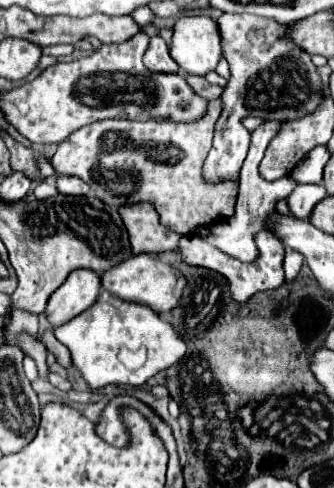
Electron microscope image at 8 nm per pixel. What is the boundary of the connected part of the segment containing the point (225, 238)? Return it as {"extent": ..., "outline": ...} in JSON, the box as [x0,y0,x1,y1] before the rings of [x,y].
{"extent":[196,121,296,263],"outline":[[[264,121],[254,133],[252,133],[252,141],[250,141],[250,151],[248,151],[248,157],[242,165],[242,171],[240,171],[240,197],[238,197],[238,203],[236,203],[236,215],[230,217],[228,221],[218,221],[216,225],[210,225],[208,227],[201,227],[198,229],[196,236],[202,238],[216,247],[220,247],[224,253],[232,255],[234,259],[238,261],[244,261],[244,263],[254,263],[258,259],[258,247],[256,247],[256,241],[254,241],[254,235],[252,233],[260,233],[265,229],[266,215],[276,211],[276,203],[280,199],[286,199],[288,197],[288,191],[292,191],[292,187],[296,185],[294,181],[274,181],[274,183],[268,183],[264,181],[260,175],[258,175],[258,165],[264,157],[264,151],[270,143],[270,139],[280,131],[280,123],[276,121]]]}

